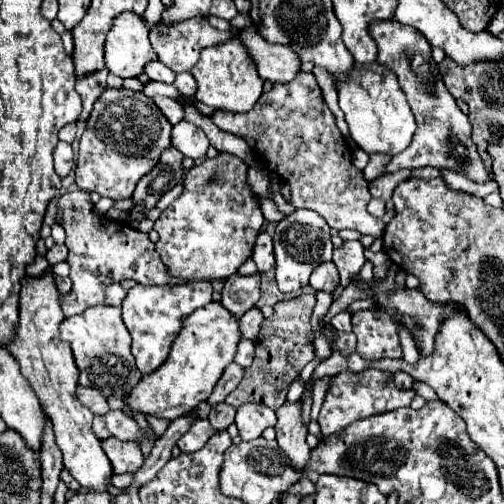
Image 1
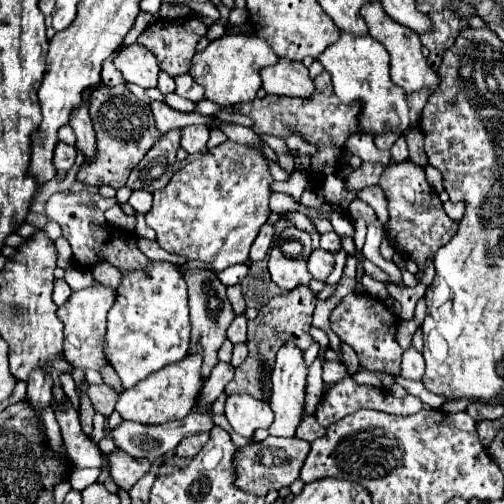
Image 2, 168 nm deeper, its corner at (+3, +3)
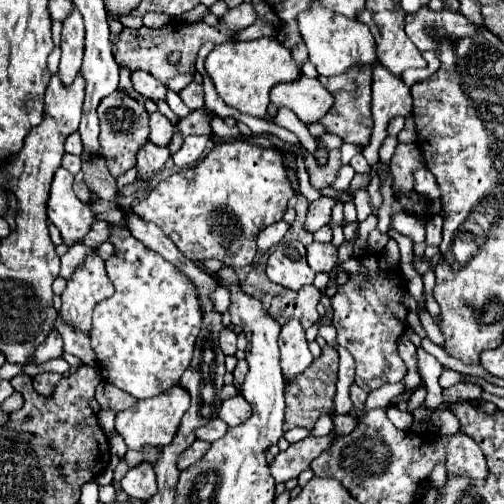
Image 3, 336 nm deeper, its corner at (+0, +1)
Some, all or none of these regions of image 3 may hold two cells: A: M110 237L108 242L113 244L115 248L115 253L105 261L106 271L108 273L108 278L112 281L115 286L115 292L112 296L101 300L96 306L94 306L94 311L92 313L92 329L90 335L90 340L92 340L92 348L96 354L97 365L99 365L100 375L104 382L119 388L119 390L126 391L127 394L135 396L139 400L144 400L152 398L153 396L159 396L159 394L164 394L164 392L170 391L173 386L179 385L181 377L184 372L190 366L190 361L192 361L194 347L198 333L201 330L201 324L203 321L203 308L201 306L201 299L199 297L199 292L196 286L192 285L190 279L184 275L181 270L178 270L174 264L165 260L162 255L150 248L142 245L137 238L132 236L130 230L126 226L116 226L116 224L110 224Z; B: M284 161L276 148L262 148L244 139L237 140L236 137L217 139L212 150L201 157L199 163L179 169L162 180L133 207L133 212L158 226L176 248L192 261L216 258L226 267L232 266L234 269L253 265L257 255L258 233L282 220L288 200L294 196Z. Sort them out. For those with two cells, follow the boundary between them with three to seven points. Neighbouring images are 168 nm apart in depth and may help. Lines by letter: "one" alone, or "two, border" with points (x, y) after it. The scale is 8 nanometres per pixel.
A: one
B: one

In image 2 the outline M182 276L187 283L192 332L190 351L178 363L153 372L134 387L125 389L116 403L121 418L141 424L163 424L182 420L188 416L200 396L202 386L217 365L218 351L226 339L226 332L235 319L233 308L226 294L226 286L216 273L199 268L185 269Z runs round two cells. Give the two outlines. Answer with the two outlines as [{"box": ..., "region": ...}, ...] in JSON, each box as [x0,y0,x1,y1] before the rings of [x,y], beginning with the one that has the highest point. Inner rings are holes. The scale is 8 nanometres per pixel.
[{"box":[182,268,235,380],"region":[[[199,268],[185,269],[182,276],[187,283],[190,309],[190,321],[192,324],[192,332],[190,335],[190,353],[196,351],[196,347],[200,346],[204,349],[204,359],[202,365],[203,379],[206,380],[210,376],[211,371],[217,365],[218,351],[226,339],[226,332],[231,321],[235,319],[233,308],[226,294],[226,286],[220,282],[216,273],[209,272]]]},{"box":[117,346,205,424],"region":[[[197,346],[194,353],[188,352],[178,363],[168,364],[134,387],[125,389],[117,400],[117,412],[125,420],[141,424],[163,424],[182,420],[189,415],[200,396],[205,381],[202,375],[203,359],[204,349]]]}]

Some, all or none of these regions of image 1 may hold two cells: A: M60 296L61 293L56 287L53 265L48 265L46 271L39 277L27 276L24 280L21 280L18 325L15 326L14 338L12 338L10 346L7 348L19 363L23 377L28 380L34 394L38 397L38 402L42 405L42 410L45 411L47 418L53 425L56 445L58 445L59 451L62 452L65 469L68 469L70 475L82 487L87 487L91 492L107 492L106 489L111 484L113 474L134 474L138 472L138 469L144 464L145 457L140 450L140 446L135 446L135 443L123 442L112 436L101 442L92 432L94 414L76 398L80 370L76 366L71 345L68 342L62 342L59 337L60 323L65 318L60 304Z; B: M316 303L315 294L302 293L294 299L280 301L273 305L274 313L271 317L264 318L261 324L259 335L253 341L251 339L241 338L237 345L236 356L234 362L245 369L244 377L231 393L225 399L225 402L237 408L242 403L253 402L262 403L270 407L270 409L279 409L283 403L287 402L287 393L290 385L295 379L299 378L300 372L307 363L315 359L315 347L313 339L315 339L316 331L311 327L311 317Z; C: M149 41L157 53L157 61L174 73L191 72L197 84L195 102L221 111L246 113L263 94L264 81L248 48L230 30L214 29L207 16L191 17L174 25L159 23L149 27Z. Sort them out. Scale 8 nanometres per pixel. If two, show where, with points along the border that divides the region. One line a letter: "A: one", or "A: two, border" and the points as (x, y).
A: two, border (101, 442), (101, 448), (109, 460), (110, 470), (113, 473)
B: two, border (254, 341), (252, 360), (245, 370)
C: two, border (233, 36), (203, 48), (199, 52), (198, 59), (193, 65), (191, 72)

